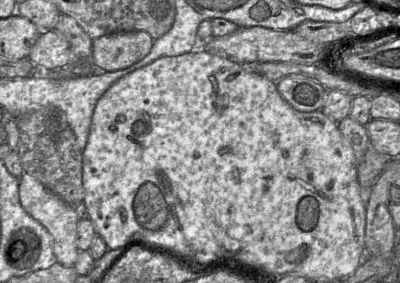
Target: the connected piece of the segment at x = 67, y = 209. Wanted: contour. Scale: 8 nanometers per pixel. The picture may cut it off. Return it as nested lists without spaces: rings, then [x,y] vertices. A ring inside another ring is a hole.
[[[27,172],[19,178],[19,198],[28,214],[39,221],[51,234],[56,260],[64,266],[74,266],[80,252],[77,247],[77,224],[80,219],[75,206],[65,202]]]

